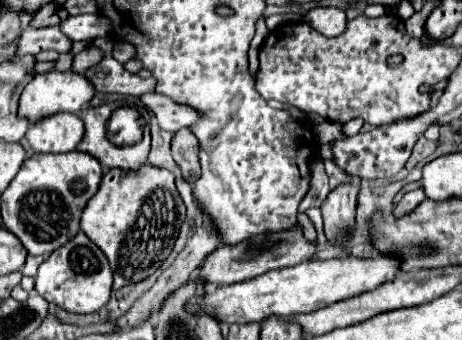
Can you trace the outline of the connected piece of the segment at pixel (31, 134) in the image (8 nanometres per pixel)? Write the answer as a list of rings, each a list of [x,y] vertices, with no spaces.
[[[60,114],[32,124],[26,138],[34,152],[72,152],[84,138],[84,122],[78,114]]]

